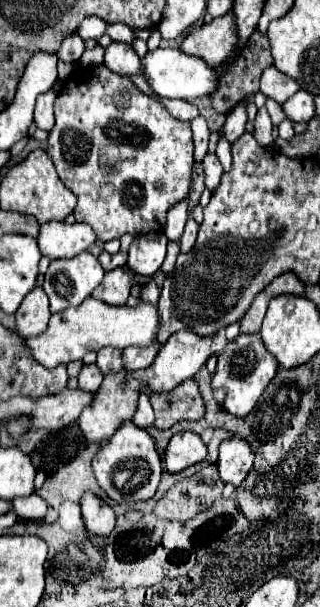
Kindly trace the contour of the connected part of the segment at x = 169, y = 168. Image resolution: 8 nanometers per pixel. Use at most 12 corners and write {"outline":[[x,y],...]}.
{"outline":[[105,65],[55,101],[47,153],[97,239],[161,233],[189,121]]}

